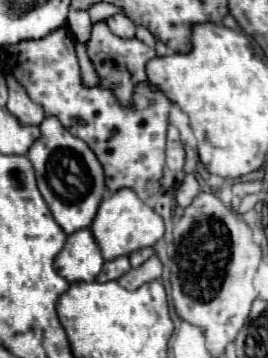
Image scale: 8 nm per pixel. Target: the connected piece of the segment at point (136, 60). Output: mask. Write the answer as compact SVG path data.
M95 23L91 39L87 41L87 53L89 53L89 59L93 61L97 75L99 75L99 87L111 89L121 107L133 109L133 91L137 85L149 83L145 65L149 59L155 57L155 49L147 47L139 39L121 39L121 37L113 35L109 31L107 23Z

